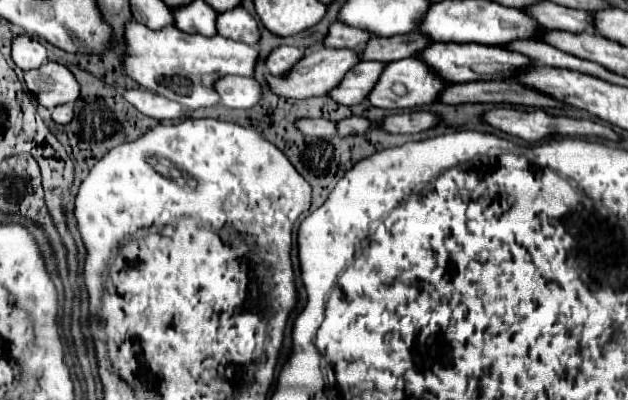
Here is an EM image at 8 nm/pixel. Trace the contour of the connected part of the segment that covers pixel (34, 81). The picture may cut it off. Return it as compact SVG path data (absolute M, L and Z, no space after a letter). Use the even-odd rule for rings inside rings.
M46 62L36 70L28 70L24 80L28 90L44 108L72 104L80 94L80 86L74 74L58 62Z

